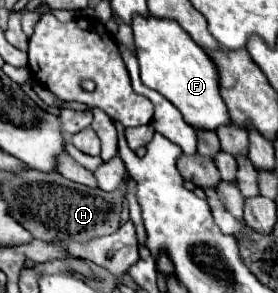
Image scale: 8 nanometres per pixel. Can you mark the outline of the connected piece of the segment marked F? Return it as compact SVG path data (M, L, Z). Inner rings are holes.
M133 16L131 20L135 54L139 54L141 80L147 88L163 94L193 128L217 130L217 126L229 122L227 106L219 94L217 68L193 38L171 20L159 20L155 16Z

